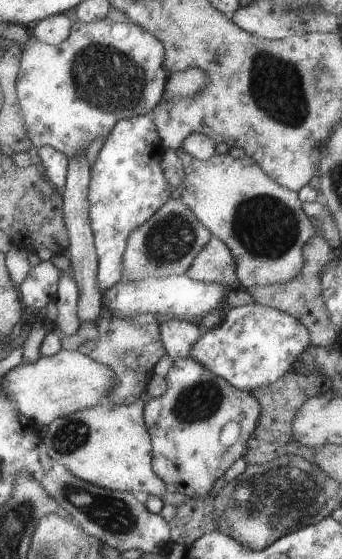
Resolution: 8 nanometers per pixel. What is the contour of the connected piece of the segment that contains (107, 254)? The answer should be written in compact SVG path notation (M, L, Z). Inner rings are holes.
M153 112L120 120L91 167L89 216L99 255L98 279L102 293L124 277L123 257L130 234L170 200L174 190L161 167L166 147L154 120Z

